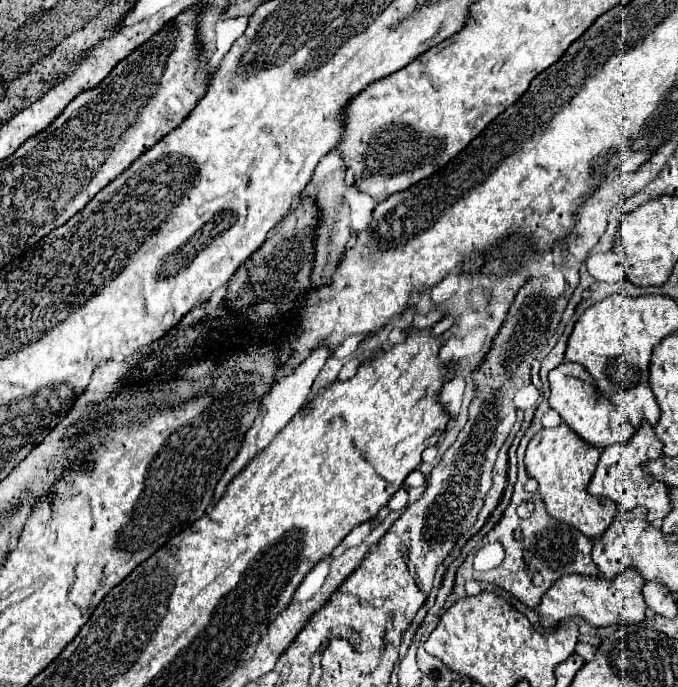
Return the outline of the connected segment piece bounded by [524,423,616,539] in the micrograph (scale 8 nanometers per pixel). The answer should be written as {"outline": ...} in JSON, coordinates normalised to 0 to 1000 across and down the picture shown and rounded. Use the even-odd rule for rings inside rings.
{"outline":[[[835,616],[817,624],[796,624],[776,654],[776,686],[794,700],[794,715],[805,732],[805,744],[832,758],[864,782],[885,782],[909,753],[909,732],[900,726],[882,726],[867,718],[867,703],[876,691],[879,674],[885,668],[885,654],[855,639]]]}

